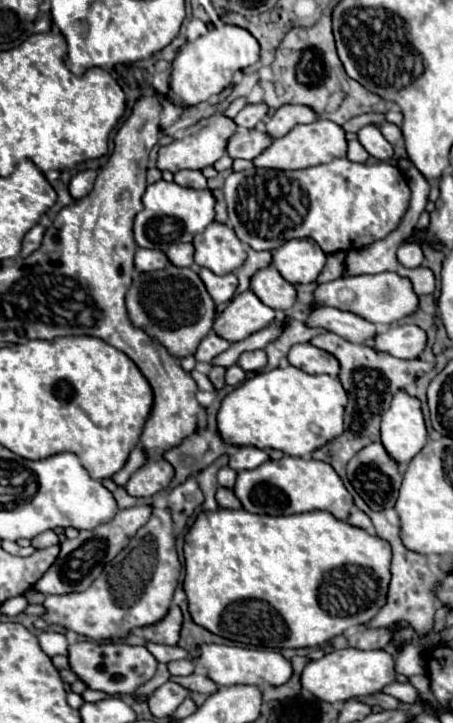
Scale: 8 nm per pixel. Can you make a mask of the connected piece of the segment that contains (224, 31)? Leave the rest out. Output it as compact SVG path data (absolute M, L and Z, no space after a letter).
M238 25L212 27L206 35L198 37L196 41L184 43L178 55L174 57L172 79L170 79L172 95L184 107L196 107L208 101L212 93L220 93L224 87L228 87L238 69L254 65L258 59L260 59L260 45L250 31Z

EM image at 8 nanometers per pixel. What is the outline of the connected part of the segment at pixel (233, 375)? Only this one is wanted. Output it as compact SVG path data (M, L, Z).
M232 365L232 367L226 371L226 383L232 385L232 387L240 385L244 379L246 379L246 373L244 373L238 365Z

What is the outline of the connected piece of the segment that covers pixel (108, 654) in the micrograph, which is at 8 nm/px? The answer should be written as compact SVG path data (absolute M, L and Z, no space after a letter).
M82 641L70 645L70 665L72 671L88 683L90 689L100 689L106 693L122 693L132 695L142 683L150 681L158 661L146 647L132 647L126 643L94 643L94 641Z

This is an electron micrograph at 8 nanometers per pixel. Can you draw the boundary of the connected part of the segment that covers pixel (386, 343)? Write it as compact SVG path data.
M392 325L374 337L374 349L400 359L416 359L426 347L426 331L418 325Z

